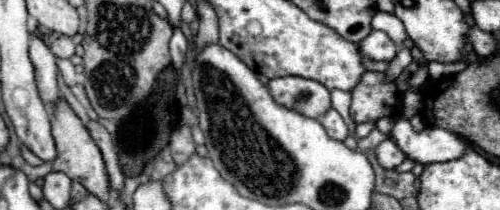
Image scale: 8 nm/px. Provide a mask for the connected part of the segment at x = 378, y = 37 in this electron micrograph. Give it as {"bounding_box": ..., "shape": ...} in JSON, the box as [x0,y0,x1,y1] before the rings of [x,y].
{"bounding_box":[361,30,397,62],"shape":[[[373,30],[369,34],[369,38],[365,38],[361,42],[361,52],[363,56],[369,56],[373,60],[385,60],[385,62],[391,62],[397,54],[397,48],[395,44],[391,42],[391,38],[381,32],[381,30]]]}

